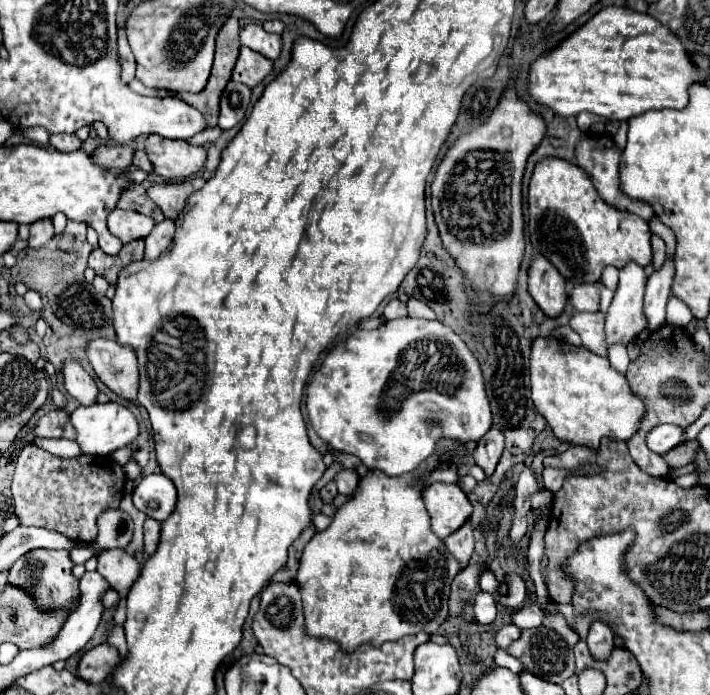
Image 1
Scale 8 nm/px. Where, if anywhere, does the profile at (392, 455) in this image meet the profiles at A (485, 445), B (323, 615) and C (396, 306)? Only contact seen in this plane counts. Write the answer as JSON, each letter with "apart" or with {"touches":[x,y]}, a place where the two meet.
{"A":{"touches":[484,434]},"B":{"touches":[403,473]},"C":{"touches":[397,317]}}

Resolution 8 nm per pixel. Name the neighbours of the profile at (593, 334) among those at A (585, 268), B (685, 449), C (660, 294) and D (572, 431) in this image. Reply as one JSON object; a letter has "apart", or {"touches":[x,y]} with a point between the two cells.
{"A":"apart","B":"apart","C":"apart","D":{"touches":[593,351]}}

